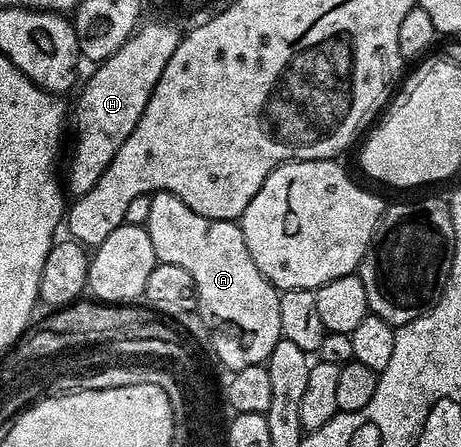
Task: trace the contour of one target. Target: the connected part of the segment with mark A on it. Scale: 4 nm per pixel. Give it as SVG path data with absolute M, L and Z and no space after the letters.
M162 193L150 197L146 229L157 262L178 264L178 268L186 268L194 276L196 310L203 329L208 329L215 361L220 361L228 372L267 363L274 344L282 337L278 320L280 294L258 272L239 225L235 221L198 216L178 196Z

